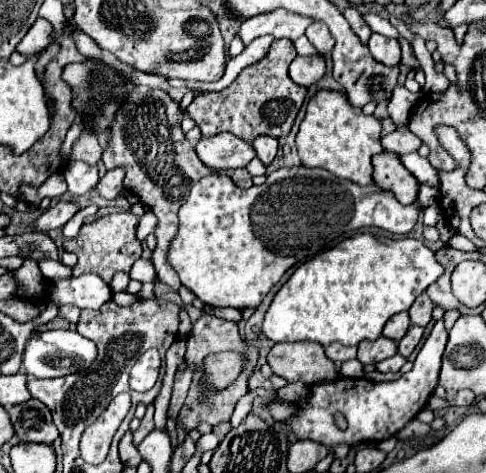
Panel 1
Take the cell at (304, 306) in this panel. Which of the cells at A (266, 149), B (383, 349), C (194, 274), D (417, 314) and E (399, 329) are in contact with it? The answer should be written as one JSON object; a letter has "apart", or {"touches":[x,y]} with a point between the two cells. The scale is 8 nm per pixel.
{"A":"apart","B":{"touches":[368,339]},"C":{"touches":[315,255]},"D":{"touches":[414,300]},"E":{"touches":[389,318]}}

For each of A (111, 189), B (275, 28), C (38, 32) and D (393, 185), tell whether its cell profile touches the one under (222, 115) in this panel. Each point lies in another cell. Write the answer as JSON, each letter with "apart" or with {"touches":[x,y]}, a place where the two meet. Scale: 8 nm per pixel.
{"A":"apart","B":{"touches":[285,38]},"C":"apart","D":"apart"}

